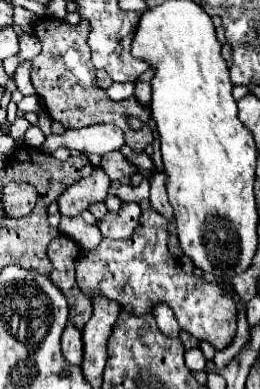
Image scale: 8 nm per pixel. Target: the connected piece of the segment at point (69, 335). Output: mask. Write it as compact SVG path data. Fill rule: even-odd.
M66 324L64 332L62 332L62 340L60 340L62 356L66 358L66 362L70 362L74 366L80 366L80 348L84 348L80 336L82 336L80 330L72 328L72 324Z

